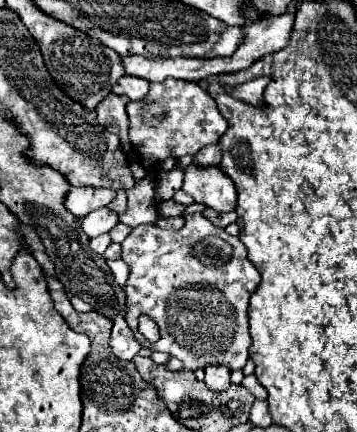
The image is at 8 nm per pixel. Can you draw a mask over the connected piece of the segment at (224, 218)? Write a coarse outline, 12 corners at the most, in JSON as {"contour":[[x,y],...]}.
{"contour":[[212,209],[204,211],[204,217],[210,219],[216,227],[228,227],[236,223],[238,215],[216,213]]}

